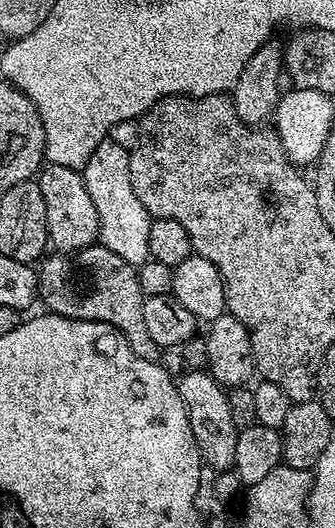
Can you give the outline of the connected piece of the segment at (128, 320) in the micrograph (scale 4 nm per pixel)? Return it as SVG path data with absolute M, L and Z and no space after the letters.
M95 245L85 247L83 251L73 253L50 253L41 260L38 271L38 289L41 302L46 302L45 310L55 315L63 315L69 319L92 319L114 327L128 341L132 353L144 357L153 363L159 362L160 348L148 333L144 322L144 301L146 296L140 289L140 281L136 268L128 265L124 257L116 257L112 249Z

